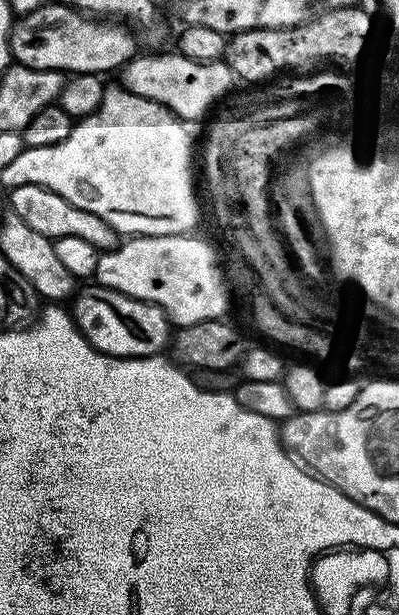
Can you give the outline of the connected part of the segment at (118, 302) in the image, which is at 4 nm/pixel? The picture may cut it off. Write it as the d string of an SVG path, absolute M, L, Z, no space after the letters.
M97 284L86 286L82 291L79 289L73 295L73 302L72 317L75 326L90 341L90 345L101 354L109 354L111 358L152 358L161 355L162 349L167 349L171 345L172 336L164 336L164 334L172 334L172 328L164 328L164 326L172 326L172 323L160 307L153 306L151 302L141 302Z

